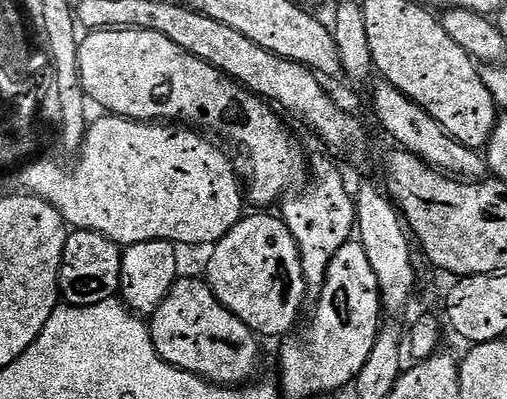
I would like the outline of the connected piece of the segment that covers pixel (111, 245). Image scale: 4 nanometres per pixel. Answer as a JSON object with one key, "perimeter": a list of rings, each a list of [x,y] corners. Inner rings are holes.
{"perimeter":[[[73,229],[64,249],[64,263],[60,269],[60,293],[69,306],[93,306],[111,302],[121,293],[120,277],[124,259],[122,250],[105,234],[93,230]]]}

